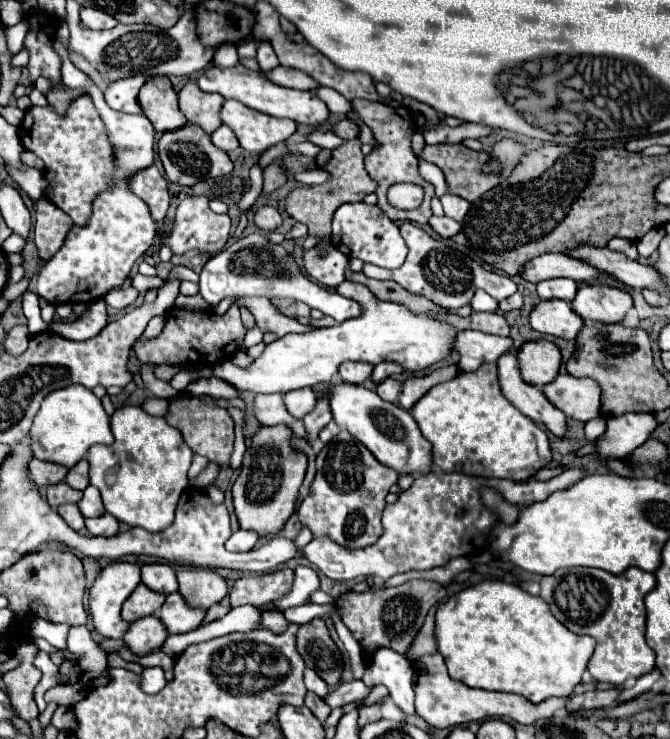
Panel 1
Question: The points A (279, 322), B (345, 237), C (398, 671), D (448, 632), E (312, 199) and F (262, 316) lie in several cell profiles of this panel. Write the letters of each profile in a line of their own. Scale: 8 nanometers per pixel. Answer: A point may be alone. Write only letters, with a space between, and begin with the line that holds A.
A F
B
C
D
E

